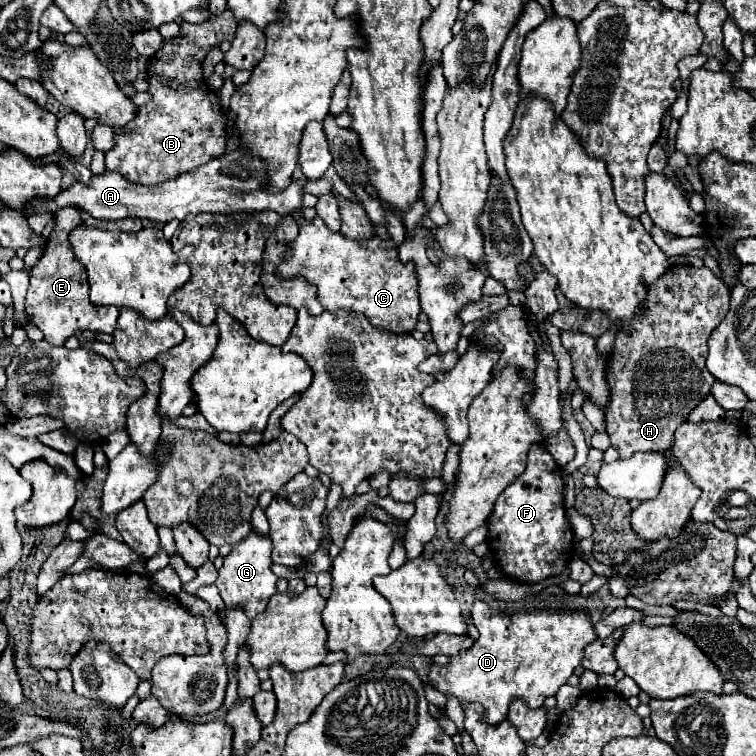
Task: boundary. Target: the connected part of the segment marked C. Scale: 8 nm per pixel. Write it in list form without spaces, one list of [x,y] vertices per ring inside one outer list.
[[[300,220],[300,234],[292,244],[292,258],[278,266],[282,280],[304,276],[318,288],[318,300],[326,310],[352,310],[368,316],[374,328],[396,334],[412,334],[418,324],[418,276],[412,264],[402,264],[392,240],[350,240],[330,232],[322,220]]]

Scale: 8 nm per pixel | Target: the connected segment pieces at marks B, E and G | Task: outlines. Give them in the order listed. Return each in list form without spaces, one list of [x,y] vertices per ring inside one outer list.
[[[230,10],[222,16],[212,16],[204,24],[182,24],[180,36],[164,42],[150,58],[148,92],[154,96],[138,108],[138,114],[126,126],[114,128],[114,148],[106,152],[106,170],[120,172],[132,184],[162,184],[184,172],[222,156],[226,146],[226,118],[220,98],[202,78],[202,60],[212,46],[222,40],[232,40],[236,20]]]
[[[62,208],[56,212],[56,228],[48,238],[42,258],[30,270],[30,288],[26,294],[26,314],[30,322],[34,322],[42,332],[44,338],[52,346],[62,346],[66,338],[70,338],[76,330],[90,330],[90,332],[106,332],[112,334],[118,318],[116,308],[96,308],[88,300],[88,278],[84,272],[84,264],[76,260],[72,252],[72,244],[68,244],[68,236],[78,226],[92,226],[100,230],[124,230],[124,232],[138,232],[142,228],[142,220],[92,220],[92,216],[84,216],[80,208]]]
[[[250,532],[244,542],[232,548],[232,552],[224,560],[224,566],[218,570],[218,580],[216,580],[216,586],[220,590],[226,608],[240,608],[250,620],[254,620],[260,612],[264,612],[270,596],[276,594],[276,576],[270,570],[272,564],[270,552],[272,552],[270,538],[258,536],[254,532]]]

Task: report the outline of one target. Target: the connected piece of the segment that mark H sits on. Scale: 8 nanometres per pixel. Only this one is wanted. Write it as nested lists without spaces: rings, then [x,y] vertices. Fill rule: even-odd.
[[[670,266],[650,288],[642,312],[636,320],[626,322],[616,334],[614,352],[606,364],[606,380],[610,386],[610,404],[606,408],[606,434],[620,458],[630,458],[636,452],[666,452],[674,444],[674,430],[686,422],[692,408],[710,394],[714,376],[706,368],[708,338],[724,320],[730,304],[730,288],[716,278],[706,266],[694,268]]]

